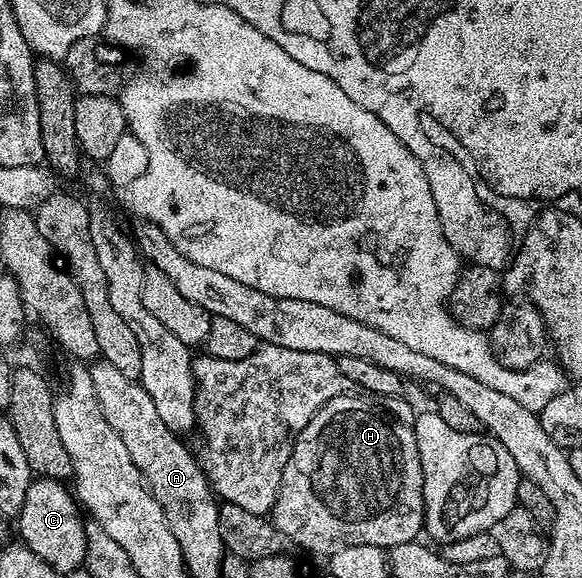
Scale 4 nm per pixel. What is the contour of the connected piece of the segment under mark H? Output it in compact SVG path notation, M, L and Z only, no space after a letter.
M343 395L339 399L331 399L311 418L309 425L305 425L305 429L301 429L301 433L295 438L295 444L289 461L285 465L285 473L279 486L279 496L275 498L275 506L271 508L270 518L277 525L277 529L281 529L281 533L285 533L285 537L290 539L296 548L304 547L305 550L312 551L315 555L323 555L322 557L329 557L333 553L337 553L337 549L345 549L349 545L373 545L390 549L397 545L416 542L420 538L424 526L423 474L414 430L408 424L398 423L383 410L378 402L372 401L370 398L354 399Z

